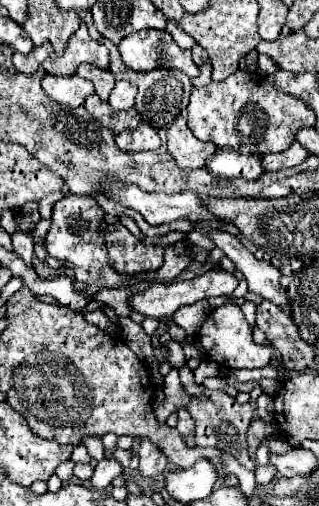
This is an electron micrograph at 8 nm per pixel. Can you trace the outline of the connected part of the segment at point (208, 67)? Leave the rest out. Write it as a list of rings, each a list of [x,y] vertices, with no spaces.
[[[196,44],[191,51],[192,58],[200,69],[200,75],[198,78],[194,78],[194,80],[192,80],[192,86],[194,86],[194,88],[200,88],[208,85],[212,81],[212,65],[210,63],[208,54],[202,47]]]

